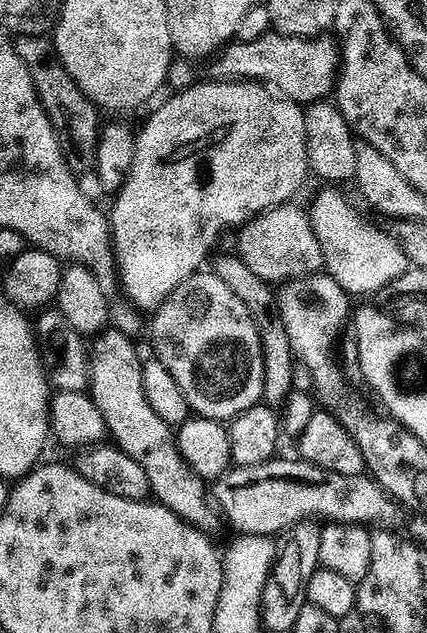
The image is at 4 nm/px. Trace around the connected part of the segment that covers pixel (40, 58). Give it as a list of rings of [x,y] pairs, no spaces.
[[[26,37],[16,42],[16,52],[23,59],[23,63],[33,73],[33,78],[36,81],[37,91],[40,92],[40,103],[44,106],[44,111],[55,122],[66,120],[72,133],[72,141],[75,147],[82,153],[95,152],[98,143],[100,142],[100,133],[102,130],[102,122],[100,123],[100,109],[93,103],[92,100],[85,97],[81,92],[77,82],[71,79],[68,71],[58,63],[47,66],[50,57],[54,53],[53,42],[48,38]]]

